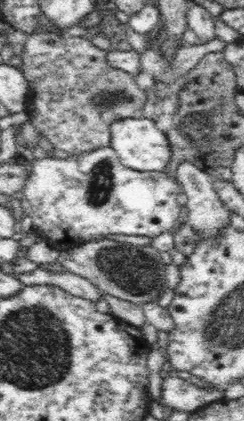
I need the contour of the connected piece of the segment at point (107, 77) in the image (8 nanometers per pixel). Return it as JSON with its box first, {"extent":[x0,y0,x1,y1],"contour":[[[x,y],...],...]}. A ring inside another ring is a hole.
{"extent":[20,31,146,155],"contour":[[[53,31],[33,33],[24,42],[20,71],[29,87],[26,112],[30,114],[29,122],[55,149],[69,155],[81,155],[99,146],[110,146],[113,122],[124,118],[141,118],[139,112],[146,104],[146,90],[137,85],[134,75],[109,65],[105,56],[107,50],[98,48],[86,37],[63,38]]]}

